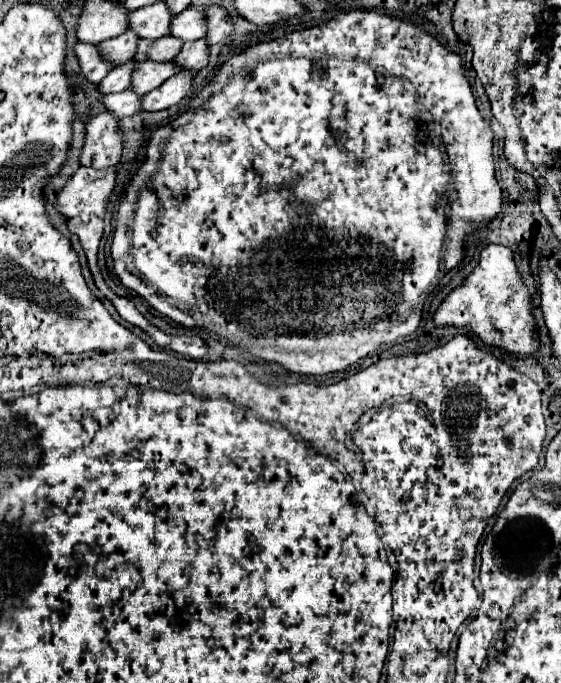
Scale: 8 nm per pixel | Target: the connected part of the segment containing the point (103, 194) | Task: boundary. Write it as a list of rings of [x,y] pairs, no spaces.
[[[80,166],[56,196],[56,212],[66,218],[88,220],[90,214],[102,216],[106,200],[114,190],[116,168],[94,170]]]

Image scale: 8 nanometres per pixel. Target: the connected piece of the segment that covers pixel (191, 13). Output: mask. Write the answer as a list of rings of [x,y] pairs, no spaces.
[[[198,6],[186,8],[182,14],[176,14],[172,18],[168,34],[174,38],[180,38],[182,42],[192,42],[200,40],[206,34],[206,20],[204,20],[204,10]]]

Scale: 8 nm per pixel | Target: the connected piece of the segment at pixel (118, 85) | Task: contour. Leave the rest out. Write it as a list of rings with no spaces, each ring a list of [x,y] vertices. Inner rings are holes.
[[[132,60],[132,62],[124,64],[124,66],[112,68],[112,72],[108,72],[108,76],[98,84],[100,94],[112,94],[112,92],[124,92],[124,90],[128,90],[134,66],[136,66],[136,62]]]

